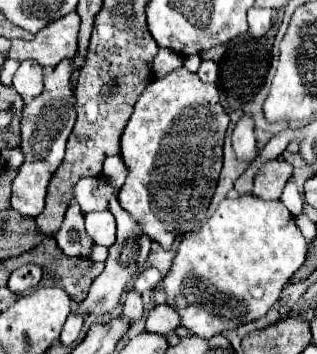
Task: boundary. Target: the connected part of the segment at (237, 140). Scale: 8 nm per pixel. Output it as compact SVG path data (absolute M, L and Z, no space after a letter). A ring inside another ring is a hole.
M244 115L232 133L232 147L238 159L252 163L252 159L258 155L256 143L254 143L254 119L250 115Z

